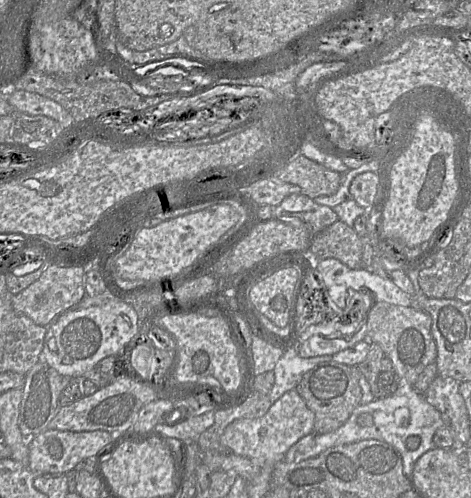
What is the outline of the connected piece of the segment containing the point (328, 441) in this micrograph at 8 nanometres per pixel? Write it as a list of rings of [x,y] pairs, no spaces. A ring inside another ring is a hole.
[[[402,383],[392,396],[374,399],[367,404],[356,407],[346,422],[335,431],[329,433],[312,432],[302,437],[287,450],[284,460],[299,463],[337,445],[377,439],[392,445],[399,451],[402,457],[403,473],[411,480],[415,462],[422,454],[435,447],[433,435],[443,425],[440,412],[428,403],[425,397],[413,388],[413,385]],[[409,436],[420,437],[420,444],[416,450],[409,450],[406,447],[406,439]]]

